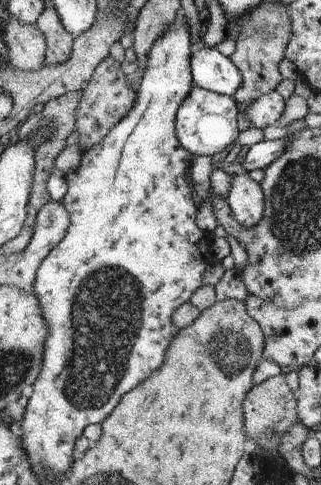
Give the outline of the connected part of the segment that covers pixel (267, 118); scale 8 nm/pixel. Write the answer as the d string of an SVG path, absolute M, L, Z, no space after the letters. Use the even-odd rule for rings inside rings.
M277 91L258 97L245 109L246 116L252 121L252 127L265 129L269 125L276 125L283 113L284 101L284 97Z

